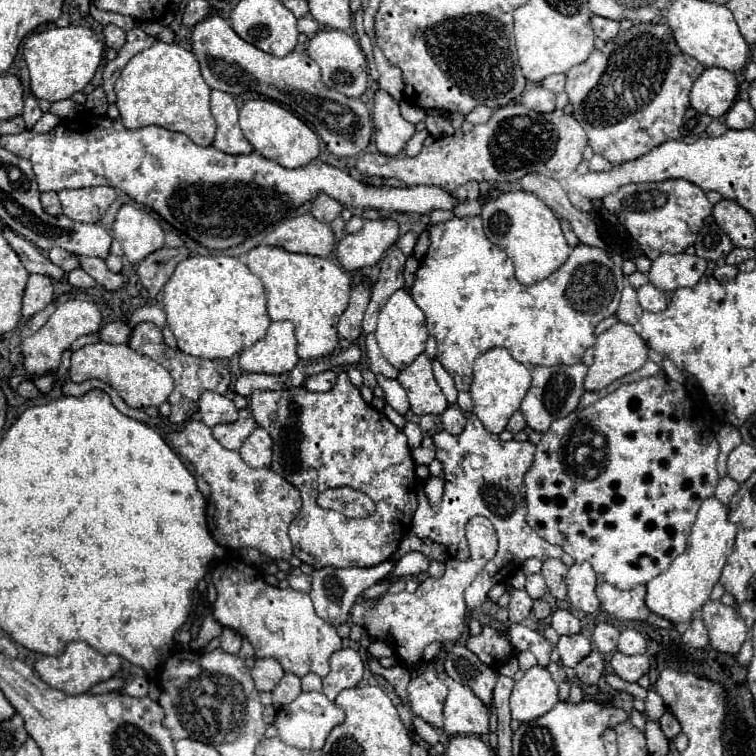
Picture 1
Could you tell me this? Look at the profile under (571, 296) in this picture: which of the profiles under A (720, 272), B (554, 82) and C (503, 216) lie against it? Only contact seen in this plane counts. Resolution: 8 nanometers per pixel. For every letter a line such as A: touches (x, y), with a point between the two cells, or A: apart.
A: apart
B: apart
C: touches (512, 260)

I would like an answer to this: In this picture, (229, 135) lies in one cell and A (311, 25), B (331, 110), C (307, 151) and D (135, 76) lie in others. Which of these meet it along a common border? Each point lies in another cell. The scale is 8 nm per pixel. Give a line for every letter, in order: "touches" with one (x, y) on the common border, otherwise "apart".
A: apart
B: touches (224, 91)
C: touches (242, 131)
D: touches (209, 105)

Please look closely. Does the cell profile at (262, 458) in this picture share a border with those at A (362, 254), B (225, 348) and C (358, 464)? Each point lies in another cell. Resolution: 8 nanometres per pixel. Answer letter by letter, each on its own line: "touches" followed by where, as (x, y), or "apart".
A: apart
B: apart
C: touches (271, 440)

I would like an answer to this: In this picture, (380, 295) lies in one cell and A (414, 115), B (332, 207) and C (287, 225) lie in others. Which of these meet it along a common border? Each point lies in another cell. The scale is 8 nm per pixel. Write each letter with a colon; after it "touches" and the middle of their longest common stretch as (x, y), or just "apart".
A: apart
B: apart
C: apart

